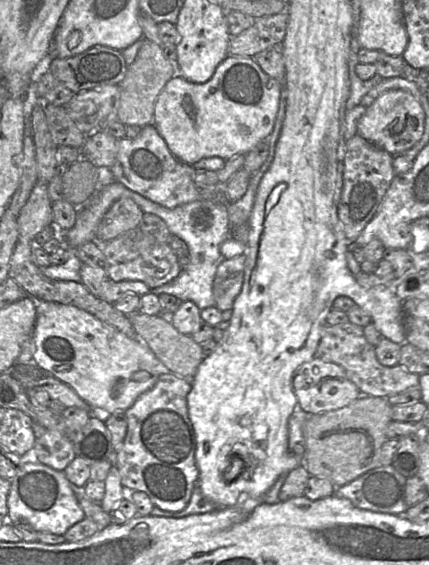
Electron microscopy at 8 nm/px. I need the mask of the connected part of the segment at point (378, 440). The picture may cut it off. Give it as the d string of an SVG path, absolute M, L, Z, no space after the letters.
M361 395L343 408L308 415L303 424L303 466L310 476L327 478L339 487L378 467L380 450L387 440L386 429L392 420L391 408L387 398Z

